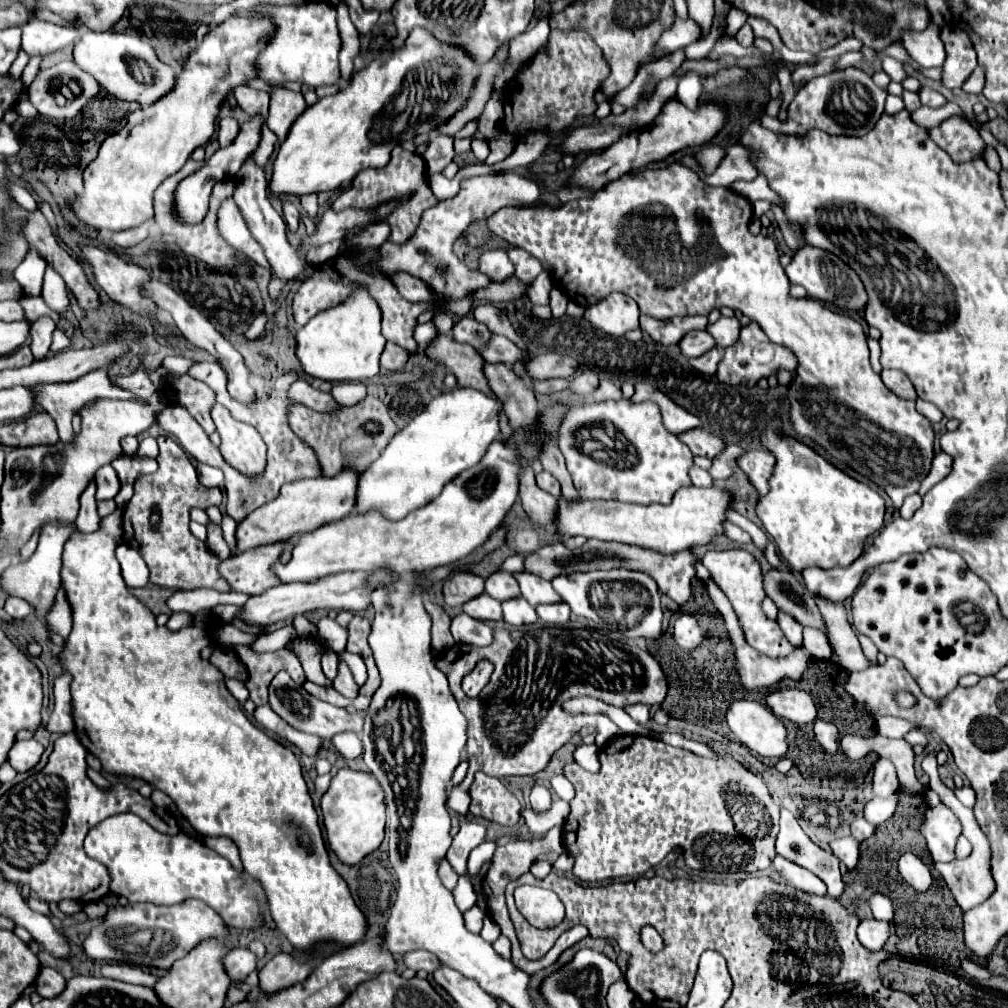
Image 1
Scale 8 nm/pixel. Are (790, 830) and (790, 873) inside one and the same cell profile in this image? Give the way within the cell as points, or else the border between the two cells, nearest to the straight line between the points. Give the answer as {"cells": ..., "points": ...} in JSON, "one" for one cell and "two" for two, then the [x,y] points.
{"cells":"two","points":[[779,856],[798,864],[801,868],[805,868],[805,870],[809,870],[809,872],[818,876],[827,887],[827,895]]}

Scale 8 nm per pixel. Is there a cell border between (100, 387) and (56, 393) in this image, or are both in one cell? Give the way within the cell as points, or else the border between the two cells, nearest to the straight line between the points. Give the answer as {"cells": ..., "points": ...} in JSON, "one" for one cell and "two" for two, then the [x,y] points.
{"cells":"one","points":[[78,389]]}

